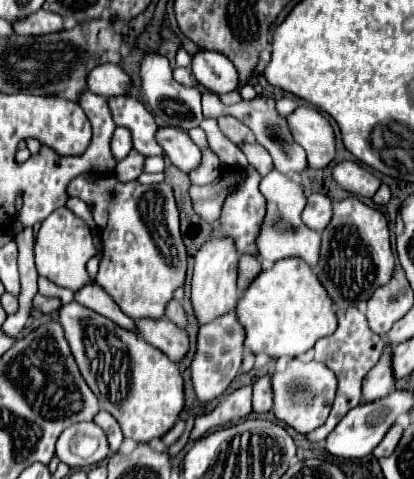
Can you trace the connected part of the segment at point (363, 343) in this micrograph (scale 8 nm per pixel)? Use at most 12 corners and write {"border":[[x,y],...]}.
{"border":[[355,307],[333,335],[315,343],[339,381],[325,433],[361,401],[361,381],[379,361],[383,339]]}

